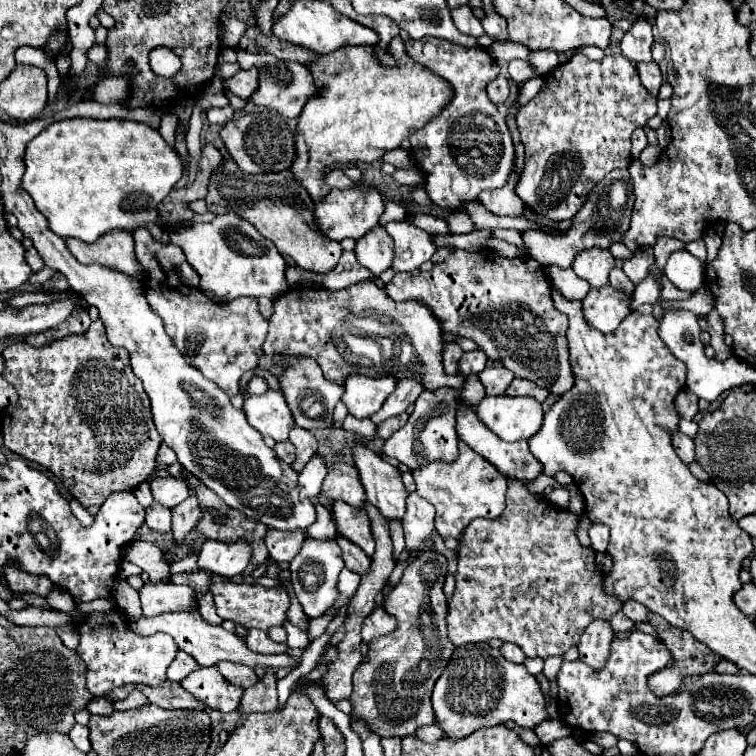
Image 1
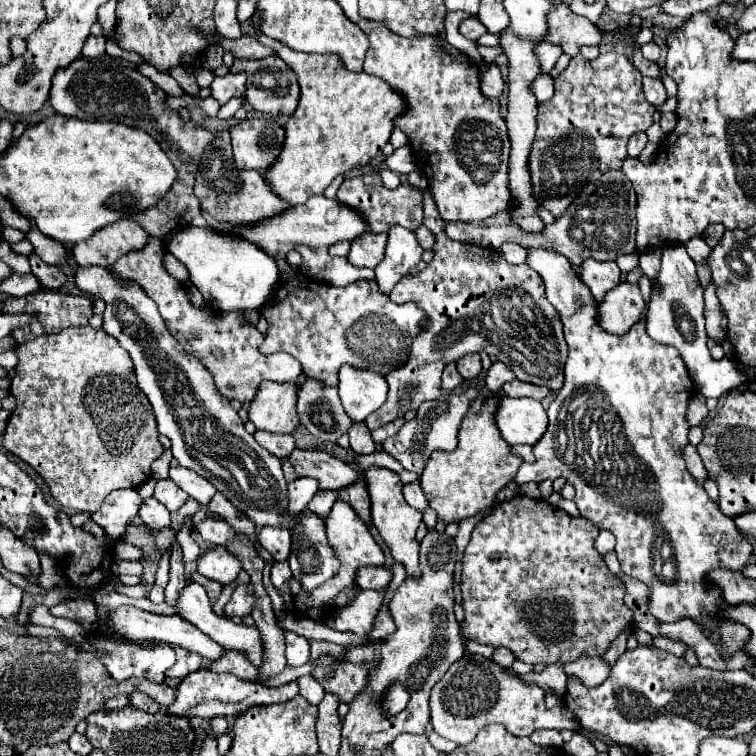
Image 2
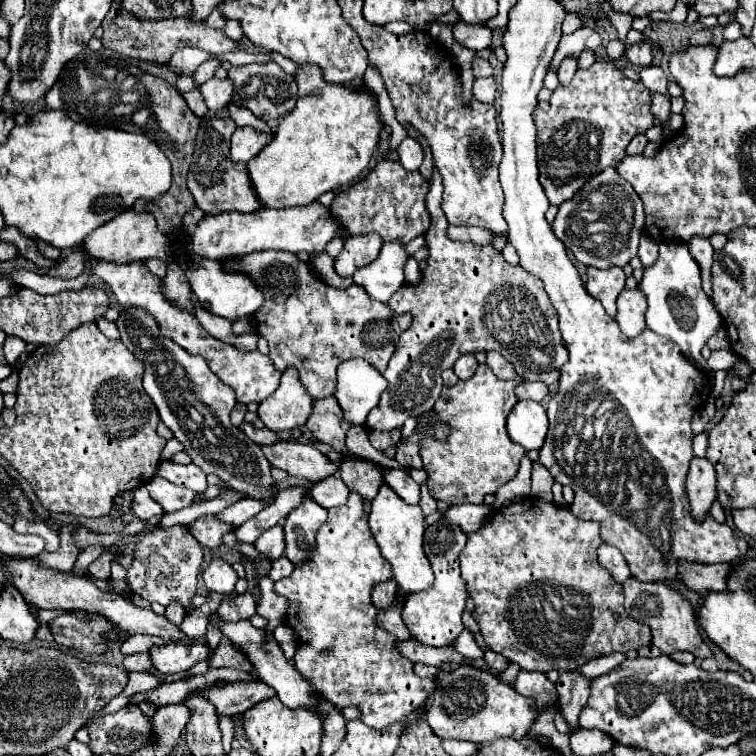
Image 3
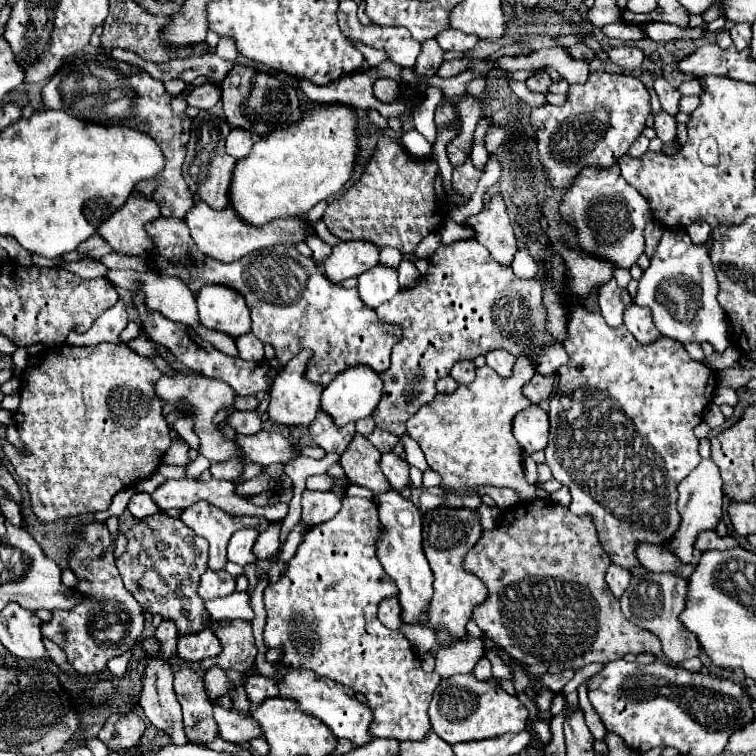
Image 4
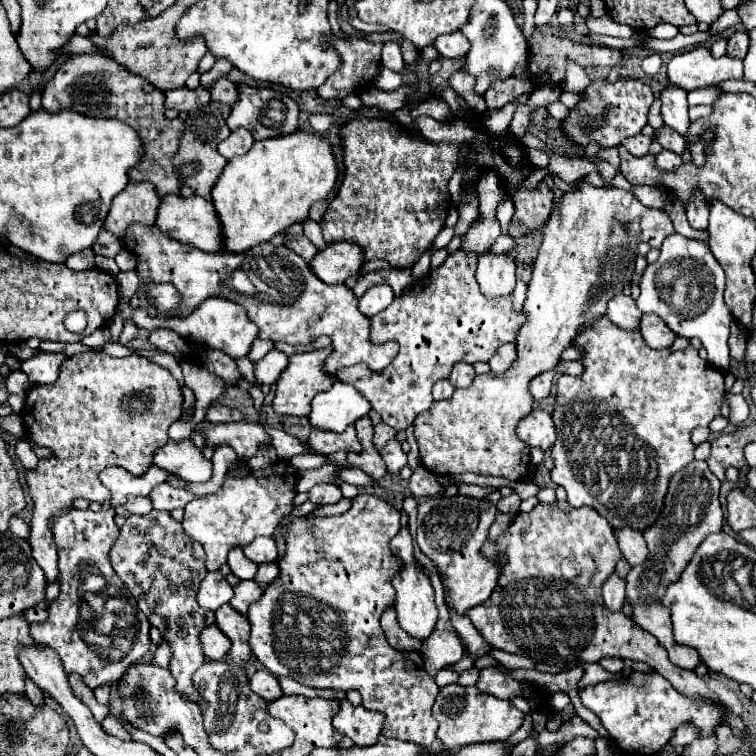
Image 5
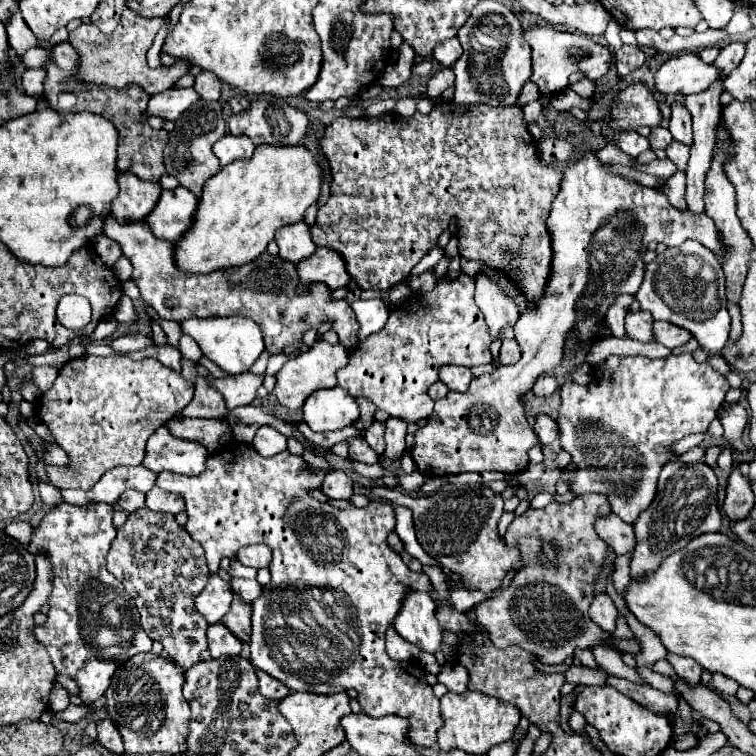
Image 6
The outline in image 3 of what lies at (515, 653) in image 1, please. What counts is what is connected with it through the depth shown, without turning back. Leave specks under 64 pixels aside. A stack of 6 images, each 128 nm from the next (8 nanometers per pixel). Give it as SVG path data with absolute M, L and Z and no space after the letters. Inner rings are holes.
M486 650L484 660L486 660L486 672L498 674L498 672L504 672L508 668L508 660L504 656L492 652L492 650Z

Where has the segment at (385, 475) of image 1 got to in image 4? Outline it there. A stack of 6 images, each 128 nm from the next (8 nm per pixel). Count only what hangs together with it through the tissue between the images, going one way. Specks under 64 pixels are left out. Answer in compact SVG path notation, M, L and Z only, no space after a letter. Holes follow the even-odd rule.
M390 490L376 498L378 502L378 516L384 524L386 532L378 544L378 558L384 566L384 572L394 580L398 586L398 602L402 606L402 620L406 624L424 624L428 620L428 604L432 600L432 570L428 560L422 552L422 520L420 510L398 492Z

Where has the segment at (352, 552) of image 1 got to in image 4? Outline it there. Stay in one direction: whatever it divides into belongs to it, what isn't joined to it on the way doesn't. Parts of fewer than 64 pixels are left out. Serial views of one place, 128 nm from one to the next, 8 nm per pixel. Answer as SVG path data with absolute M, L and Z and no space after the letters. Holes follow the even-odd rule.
M392 596L392 598L386 598L382 604L380 604L380 610L378 610L378 620L394 630L394 632L400 632L402 628L402 618L400 618L400 604L398 604L398 598Z

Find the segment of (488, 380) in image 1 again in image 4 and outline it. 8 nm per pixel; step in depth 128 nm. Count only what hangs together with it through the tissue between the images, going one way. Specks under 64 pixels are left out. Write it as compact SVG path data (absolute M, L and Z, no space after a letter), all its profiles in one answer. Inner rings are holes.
M492 350L486 354L486 364L490 368L494 368L500 376L508 378L512 376L512 364L514 364L514 356L508 350Z

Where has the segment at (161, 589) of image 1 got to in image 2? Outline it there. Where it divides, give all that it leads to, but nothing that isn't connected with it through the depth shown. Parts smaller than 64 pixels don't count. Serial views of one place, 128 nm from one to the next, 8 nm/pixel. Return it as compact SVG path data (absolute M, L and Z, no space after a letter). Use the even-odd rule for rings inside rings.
M196 582L188 584L188 586L182 590L182 596L178 598L176 608L180 610L180 616L182 616L182 618L190 620L196 628L200 628L206 636L210 636L212 640L216 640L220 646L230 648L230 650L238 650L238 652L246 654L248 660L250 660L256 668L260 668L260 664L264 662L264 644L262 644L260 630L258 630L256 626L236 624L236 622L232 622L230 618L218 616L218 614L212 610L212 604L210 604L210 600L208 600L208 594L206 594L206 590L204 590L200 584L196 584Z

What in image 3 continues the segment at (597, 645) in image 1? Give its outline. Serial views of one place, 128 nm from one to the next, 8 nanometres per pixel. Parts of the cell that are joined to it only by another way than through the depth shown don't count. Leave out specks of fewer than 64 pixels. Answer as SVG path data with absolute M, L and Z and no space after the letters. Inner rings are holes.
M560 672L556 690L560 694L558 710L562 712L568 728L570 728L570 734L572 734L576 730L580 730L578 716L580 716L580 708L584 708L584 704L588 702L590 680L576 672Z

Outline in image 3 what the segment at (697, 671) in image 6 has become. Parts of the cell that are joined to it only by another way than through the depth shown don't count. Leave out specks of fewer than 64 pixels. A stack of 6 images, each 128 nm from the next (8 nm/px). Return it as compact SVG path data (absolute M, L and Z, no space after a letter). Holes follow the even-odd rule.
M694 458L686 478L686 494L694 520L702 520L710 514L710 506L716 500L716 470L706 458ZM628 578L624 584L624 608L626 612L636 618L638 622L644 622L652 630L652 644L662 650L662 654L670 656L678 650L692 652L696 658L710 658L712 652L704 644L698 624L696 624L696 614L690 604L678 590L662 584L662 582L638 582L634 578Z

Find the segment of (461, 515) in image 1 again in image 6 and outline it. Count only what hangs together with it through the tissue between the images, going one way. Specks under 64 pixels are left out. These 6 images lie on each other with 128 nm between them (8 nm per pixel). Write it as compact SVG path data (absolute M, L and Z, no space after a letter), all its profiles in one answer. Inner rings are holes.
M586 150L566 168L560 192L556 194L548 216L554 248L552 278L548 280L544 298L538 300L538 308L526 308L514 326L522 358L514 366L502 366L490 374L474 378L466 392L448 392L446 398L434 402L434 410L428 422L414 434L416 444L412 446L412 458L418 472L424 476L486 470L516 474L526 470L528 450L538 444L538 438L524 416L524 392L538 376L550 374L560 364L564 338L578 320L584 320L590 314L604 316L618 294L634 294L642 284L642 278L620 278L620 258L594 258L598 248L594 232L608 216L632 210L646 244L654 240L664 246L680 246L690 238L710 248L718 260L724 258L724 242L710 216L704 212L688 212L688 208L678 210L668 202L662 190L614 174L608 166L610 164L598 160L596 150ZM596 282L608 282L614 288L596 288Z

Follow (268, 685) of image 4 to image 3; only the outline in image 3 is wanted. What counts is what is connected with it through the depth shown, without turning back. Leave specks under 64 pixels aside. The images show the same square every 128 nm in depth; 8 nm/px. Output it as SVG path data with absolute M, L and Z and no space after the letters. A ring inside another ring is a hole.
M262 680L254 682L226 682L224 686L212 686L206 690L198 690L206 700L216 706L218 714L236 716L256 706L262 700L268 700L274 694L274 688L264 684Z

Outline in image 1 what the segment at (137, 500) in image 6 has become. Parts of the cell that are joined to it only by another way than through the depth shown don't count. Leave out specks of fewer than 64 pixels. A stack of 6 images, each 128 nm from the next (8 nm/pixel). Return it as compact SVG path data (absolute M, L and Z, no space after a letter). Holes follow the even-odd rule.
M152 502L152 506L146 508L146 524L148 528L156 530L156 532L170 532L170 508L164 508L158 502Z

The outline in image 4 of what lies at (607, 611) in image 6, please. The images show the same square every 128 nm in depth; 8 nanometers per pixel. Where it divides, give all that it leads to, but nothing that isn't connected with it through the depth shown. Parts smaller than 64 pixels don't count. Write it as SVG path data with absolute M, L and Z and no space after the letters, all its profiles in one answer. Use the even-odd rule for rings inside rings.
M610 564L608 572L606 572L606 582L608 582L608 588L610 592L620 598L624 594L624 590L628 588L630 584L630 572L624 570L622 566L616 566L616 564Z

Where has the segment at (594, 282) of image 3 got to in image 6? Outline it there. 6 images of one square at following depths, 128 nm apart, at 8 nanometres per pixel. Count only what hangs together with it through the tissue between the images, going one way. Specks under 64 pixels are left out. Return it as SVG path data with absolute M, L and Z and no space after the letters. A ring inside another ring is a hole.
M642 310L630 312L626 316L626 334L640 342L654 342L652 324L654 324L654 318L650 312L642 312Z

